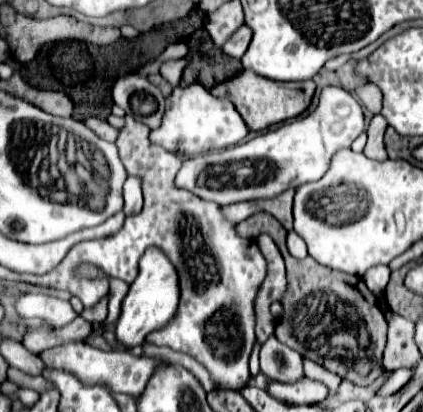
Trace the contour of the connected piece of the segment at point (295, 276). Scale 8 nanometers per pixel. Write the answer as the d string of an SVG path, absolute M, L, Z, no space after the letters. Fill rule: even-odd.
M257 213L237 225L241 235L249 231L269 233L277 243L285 265L287 265L287 283L289 289L281 305L285 307L285 317L277 321L275 337L287 347L299 351L305 359L311 359L341 379L351 381L353 385L369 385L383 373L383 349L387 343L387 321L375 301L375 295L367 289L365 281L343 271L333 271L321 267L311 257L299 261L289 255L285 247L287 231L277 219L269 213ZM329 323L329 327L327 327ZM321 325L321 327L319 327ZM325 331L343 331L343 333L325 333Z

